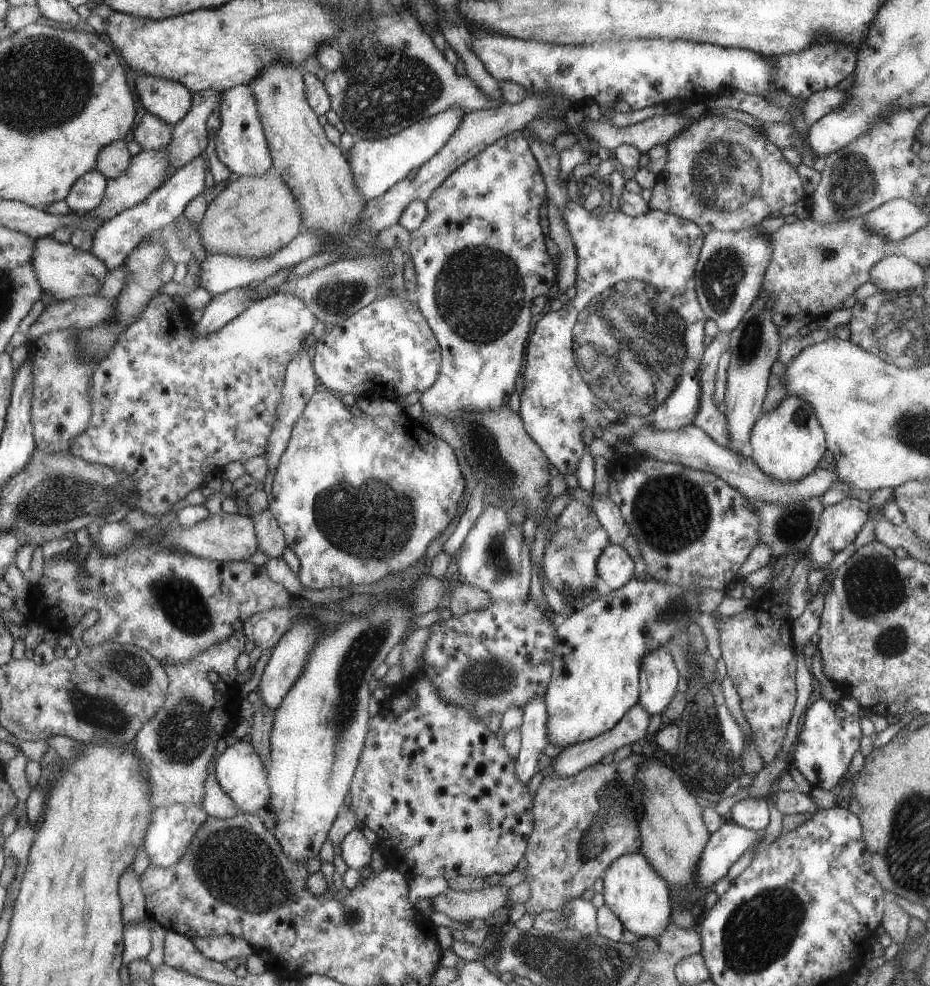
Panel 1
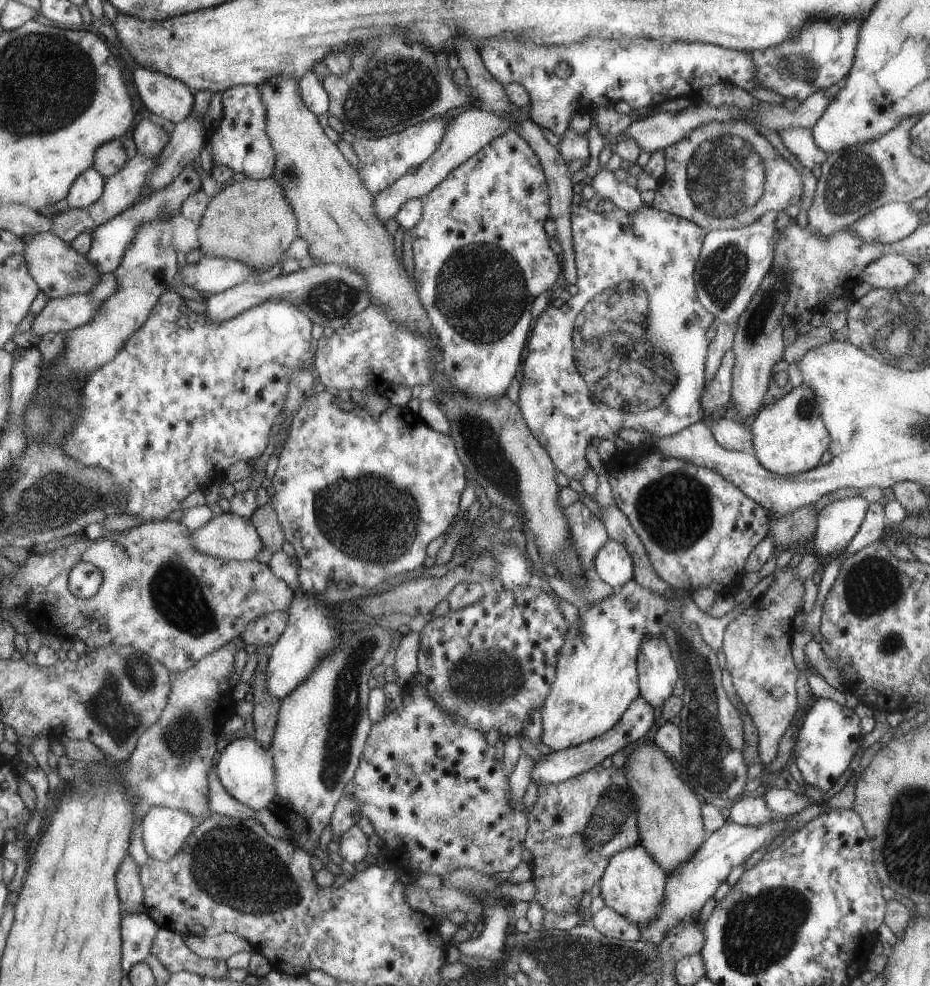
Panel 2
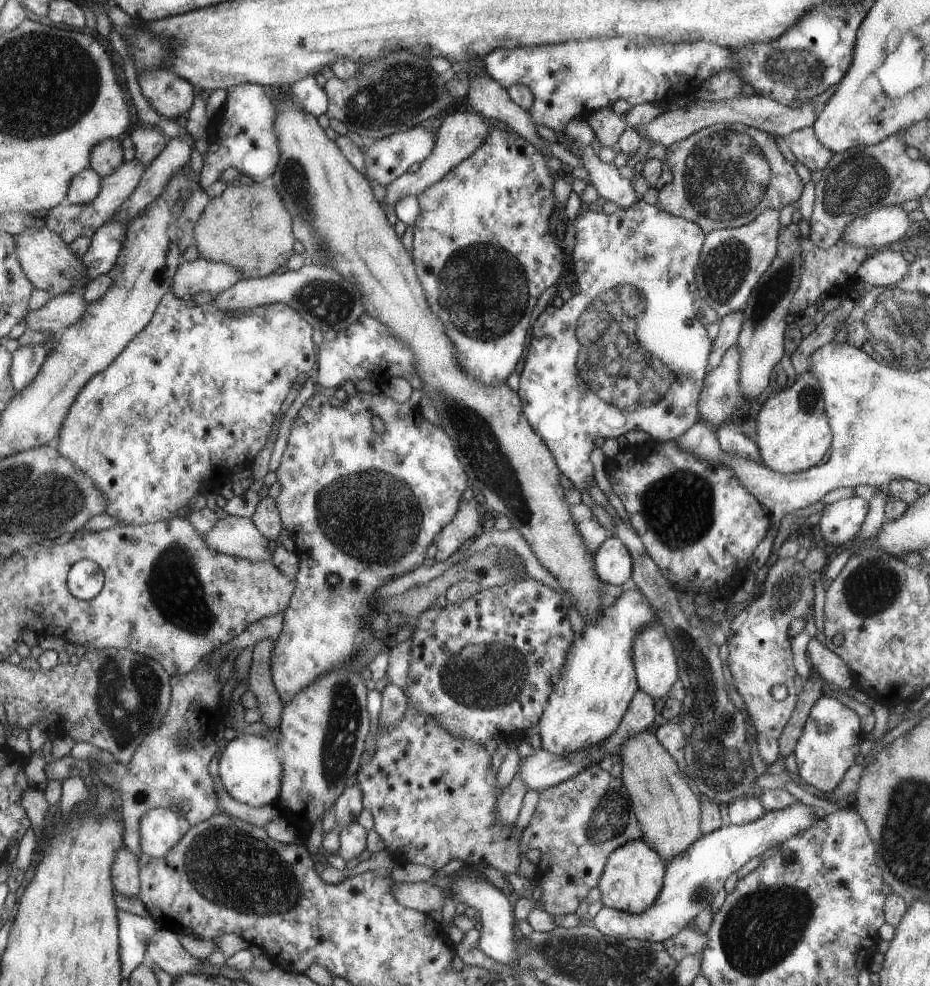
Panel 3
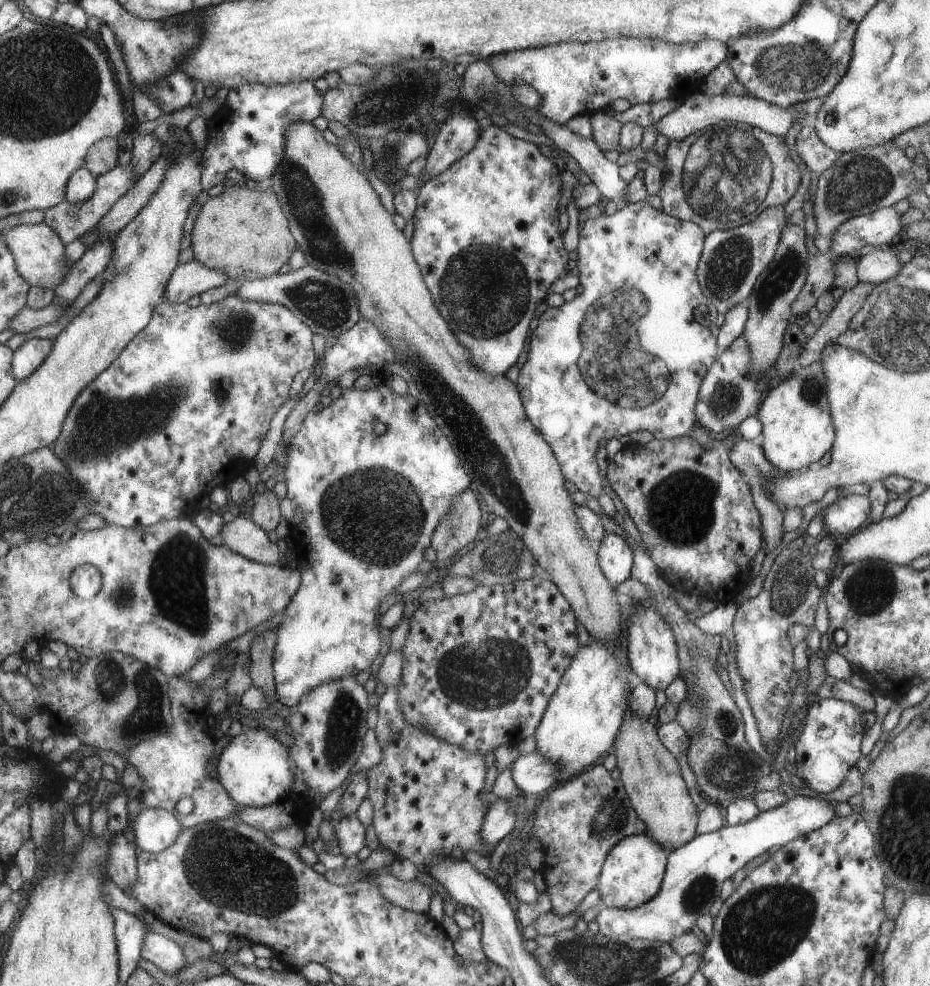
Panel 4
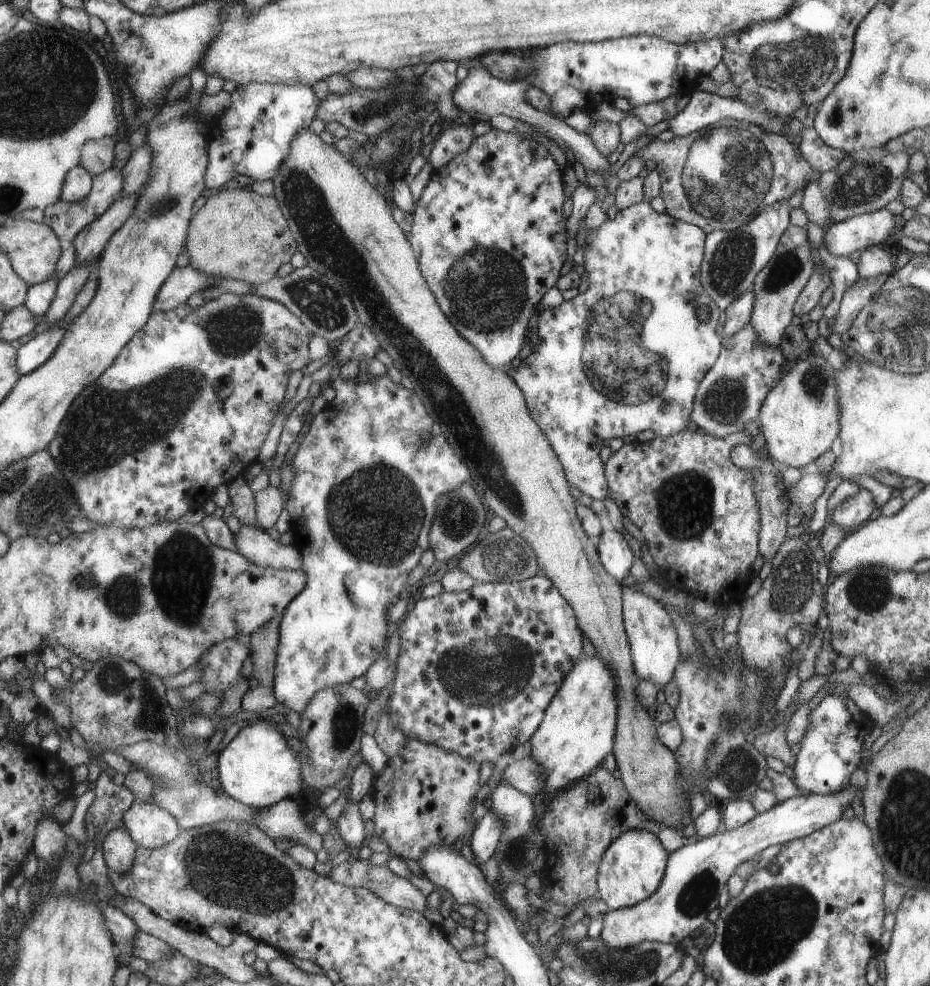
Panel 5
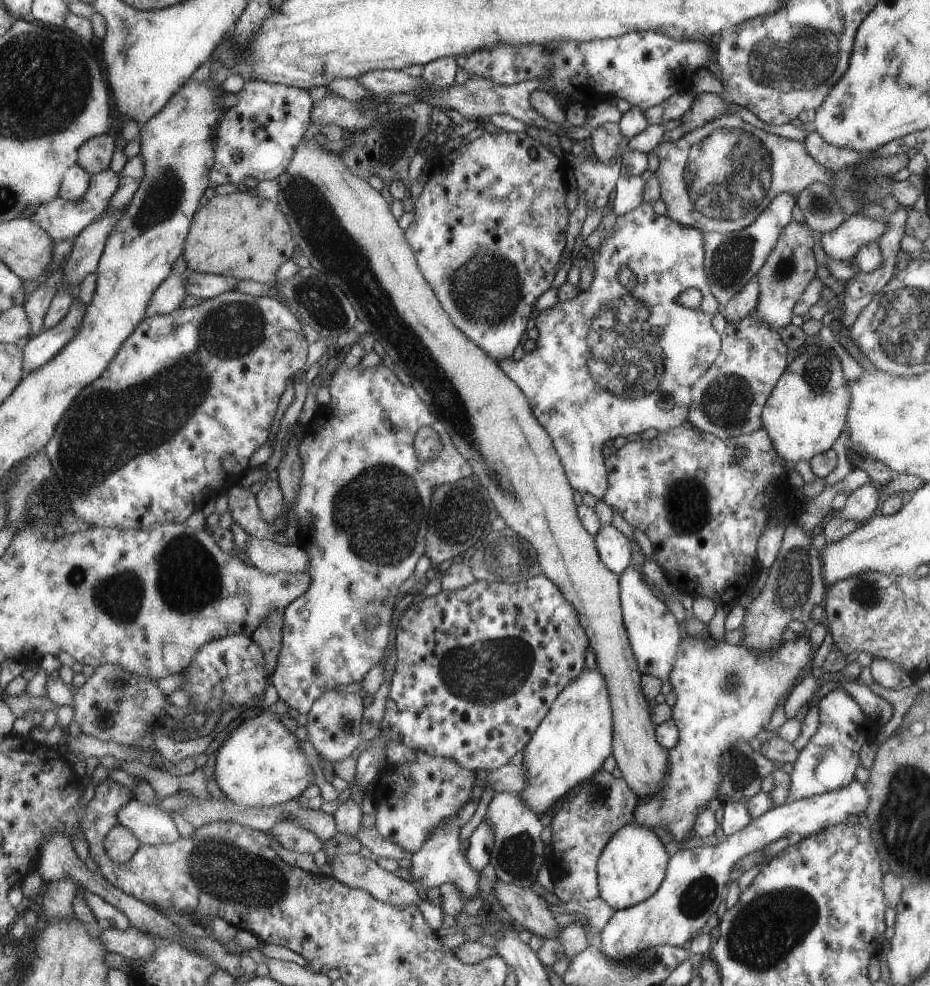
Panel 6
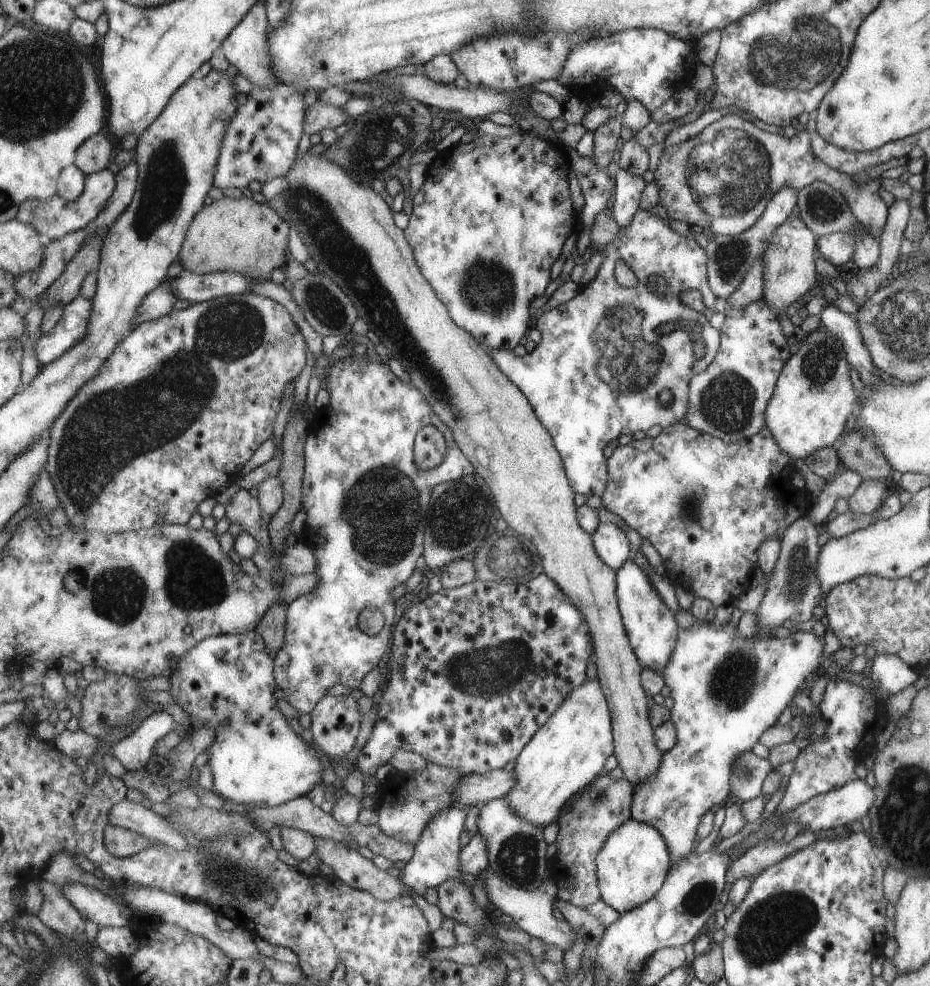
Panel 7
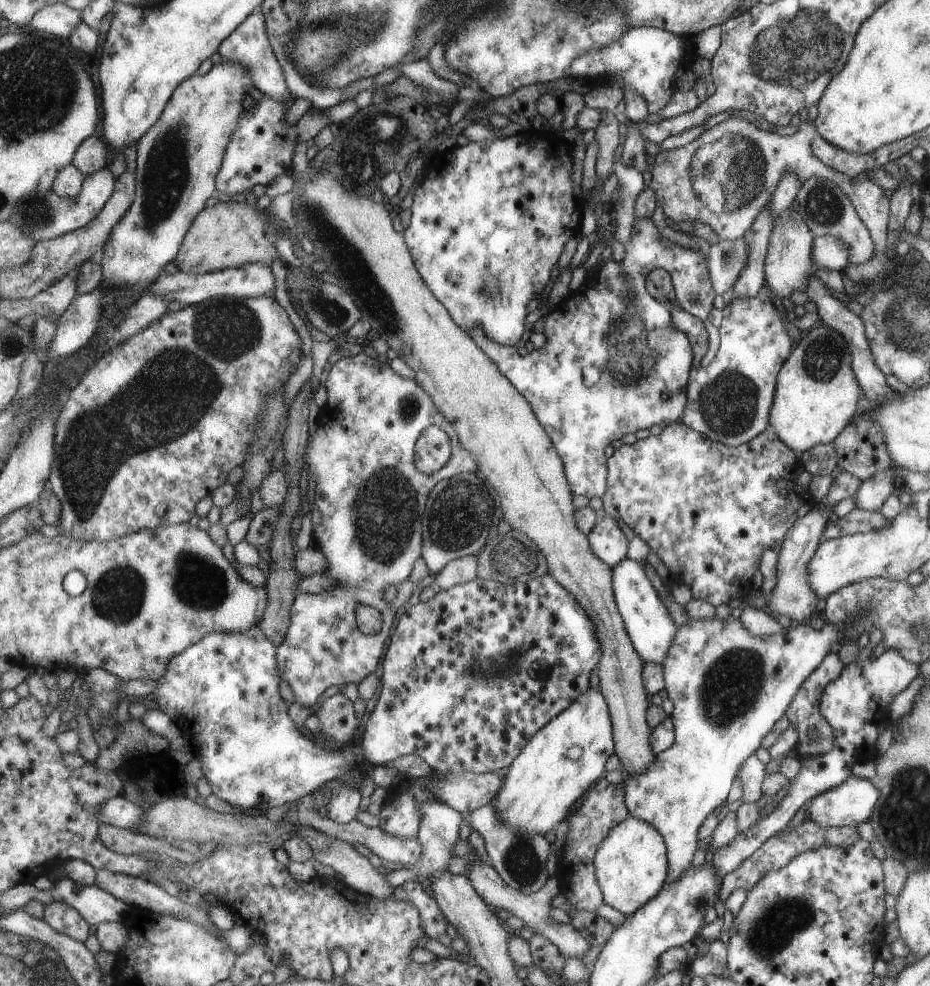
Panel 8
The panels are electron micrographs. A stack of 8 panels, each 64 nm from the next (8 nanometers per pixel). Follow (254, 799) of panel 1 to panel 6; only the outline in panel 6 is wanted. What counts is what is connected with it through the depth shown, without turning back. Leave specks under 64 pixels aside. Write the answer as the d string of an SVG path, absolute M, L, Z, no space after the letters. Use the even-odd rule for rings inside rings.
M269 714L244 717L243 722L235 725L233 729L225 729L222 736L215 742L217 754L214 760L214 779L219 790L232 803L244 807L270 807L281 804L299 796L313 780L313 774L305 762L303 752L297 748L297 740L287 732L279 720Z

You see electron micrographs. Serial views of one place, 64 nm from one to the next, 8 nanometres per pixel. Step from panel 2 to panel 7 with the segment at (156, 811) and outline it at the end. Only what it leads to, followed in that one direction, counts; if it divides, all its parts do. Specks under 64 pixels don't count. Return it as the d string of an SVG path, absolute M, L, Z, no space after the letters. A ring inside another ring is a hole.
M126 799L118 802L111 810L110 824L139 833L171 849L183 849L187 844L162 816Z

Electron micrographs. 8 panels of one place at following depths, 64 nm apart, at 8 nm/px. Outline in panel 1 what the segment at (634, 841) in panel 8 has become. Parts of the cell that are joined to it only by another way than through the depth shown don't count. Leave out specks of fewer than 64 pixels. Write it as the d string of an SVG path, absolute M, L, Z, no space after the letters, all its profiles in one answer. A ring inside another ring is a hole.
M640 850L622 854L604 870L601 894L609 910L616 914L625 928L640 938L660 935L670 921L673 906L668 883Z

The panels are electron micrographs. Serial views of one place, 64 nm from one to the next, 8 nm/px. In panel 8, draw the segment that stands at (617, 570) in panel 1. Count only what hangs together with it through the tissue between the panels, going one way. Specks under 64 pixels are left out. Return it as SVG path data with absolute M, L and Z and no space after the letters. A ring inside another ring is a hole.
M600 515L587 537L593 554L604 563L608 563L610 567L625 558L628 542L612 516Z

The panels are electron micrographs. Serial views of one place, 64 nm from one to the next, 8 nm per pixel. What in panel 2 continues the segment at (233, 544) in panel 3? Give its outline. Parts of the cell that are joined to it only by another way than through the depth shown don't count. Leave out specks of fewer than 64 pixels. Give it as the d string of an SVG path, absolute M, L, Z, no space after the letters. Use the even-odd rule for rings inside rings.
M227 512L213 516L203 526L190 531L190 541L206 555L236 561L253 561L262 547L251 519Z

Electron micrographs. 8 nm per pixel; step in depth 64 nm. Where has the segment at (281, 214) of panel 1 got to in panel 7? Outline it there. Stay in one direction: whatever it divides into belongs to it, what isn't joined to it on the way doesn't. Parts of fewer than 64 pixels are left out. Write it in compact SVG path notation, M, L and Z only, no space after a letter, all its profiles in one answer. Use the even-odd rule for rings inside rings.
M245 196L221 198L205 205L193 217L178 262L183 271L198 275L225 271L269 280L273 268L278 268L289 258L287 241L287 223L269 208L267 202L256 204Z

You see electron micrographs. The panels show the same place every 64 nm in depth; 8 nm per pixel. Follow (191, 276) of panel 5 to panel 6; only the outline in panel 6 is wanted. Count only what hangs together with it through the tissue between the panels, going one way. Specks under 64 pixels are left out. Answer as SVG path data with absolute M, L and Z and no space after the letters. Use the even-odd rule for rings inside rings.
M185 270L179 276L170 274L159 288L155 289L148 300L147 309L144 310L144 317L153 315L169 314L177 305L181 304L181 300L187 295L185 292L186 276L191 270Z

